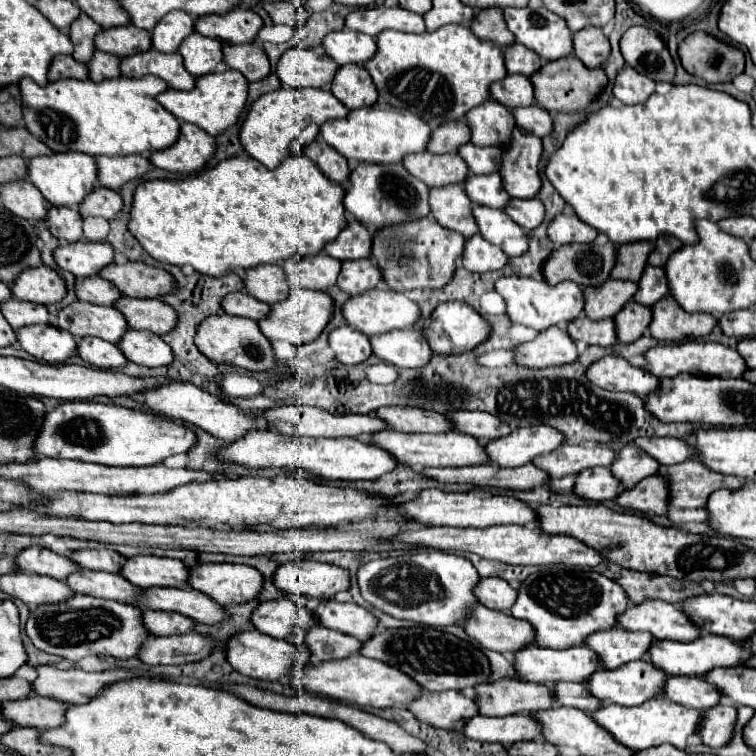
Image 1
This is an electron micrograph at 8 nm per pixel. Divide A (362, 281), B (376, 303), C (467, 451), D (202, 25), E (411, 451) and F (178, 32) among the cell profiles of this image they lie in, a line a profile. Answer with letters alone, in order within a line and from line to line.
A
B
C E
D
F

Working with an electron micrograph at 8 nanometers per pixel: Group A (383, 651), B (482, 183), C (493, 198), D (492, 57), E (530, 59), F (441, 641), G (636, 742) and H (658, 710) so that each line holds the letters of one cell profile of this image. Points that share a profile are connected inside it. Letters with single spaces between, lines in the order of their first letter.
A F
B C
D
E
G H

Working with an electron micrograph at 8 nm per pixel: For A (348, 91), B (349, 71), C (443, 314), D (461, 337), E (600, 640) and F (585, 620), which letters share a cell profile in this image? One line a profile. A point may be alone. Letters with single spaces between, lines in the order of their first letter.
A B
C D
E
F

